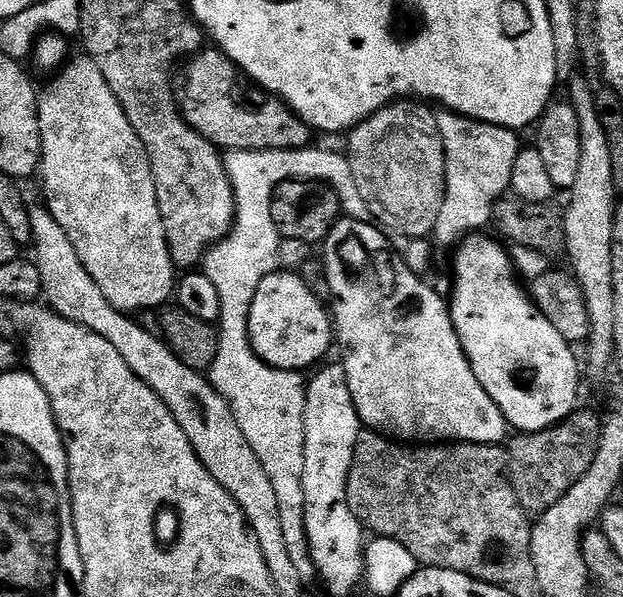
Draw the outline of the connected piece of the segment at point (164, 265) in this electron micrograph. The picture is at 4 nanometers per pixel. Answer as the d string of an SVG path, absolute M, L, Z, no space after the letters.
M87 56L80 57L66 61L54 77L58 78L46 90L40 91L37 100L39 132L41 133L39 179L41 178L41 186L45 189L43 202L49 213L55 216L55 220L59 220L63 232L67 232L67 236L71 236L71 244L75 244L75 252L79 252L79 260L83 264L83 268L87 268L87 272L91 272L91 280L95 280L95 284L99 284L103 296L107 296L107 300L111 300L111 304L116 310L134 312L133 310L155 309L154 311L156 311L158 308L164 307L174 297L175 274L173 278L173 273L175 273L175 267L171 260L167 236L163 232L163 216L159 216L159 200L155 196L155 180L151 176L149 157L145 151L143 140L139 140L139 136L135 136L135 128L131 128L131 120L127 120L115 92L111 92L107 80L103 80L103 72L99 72L99 68Z

